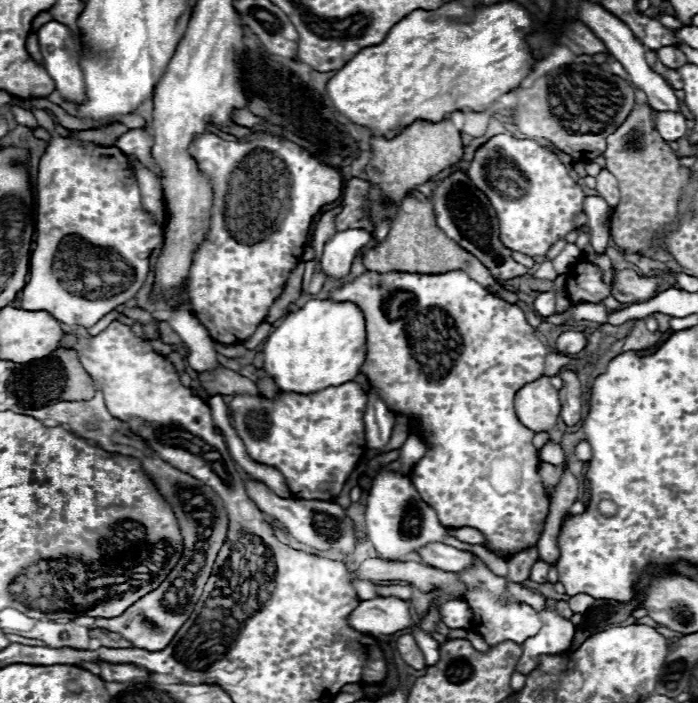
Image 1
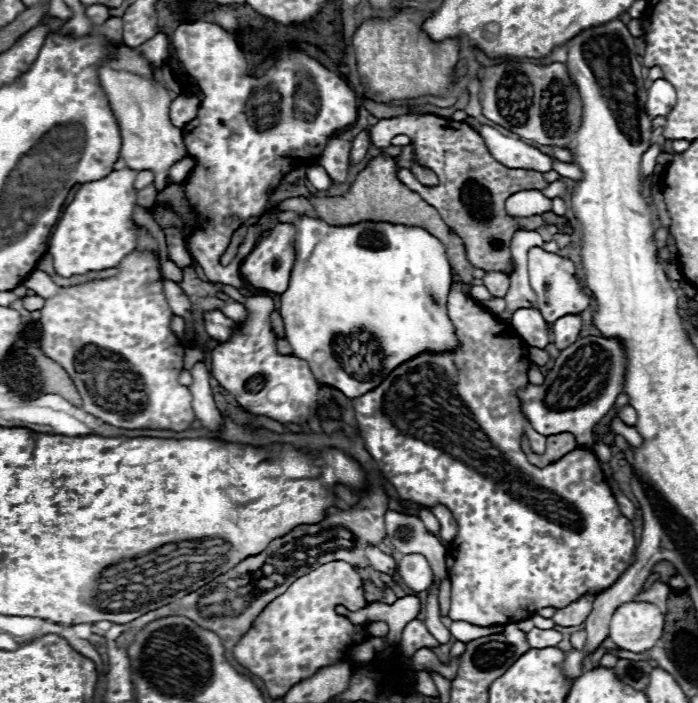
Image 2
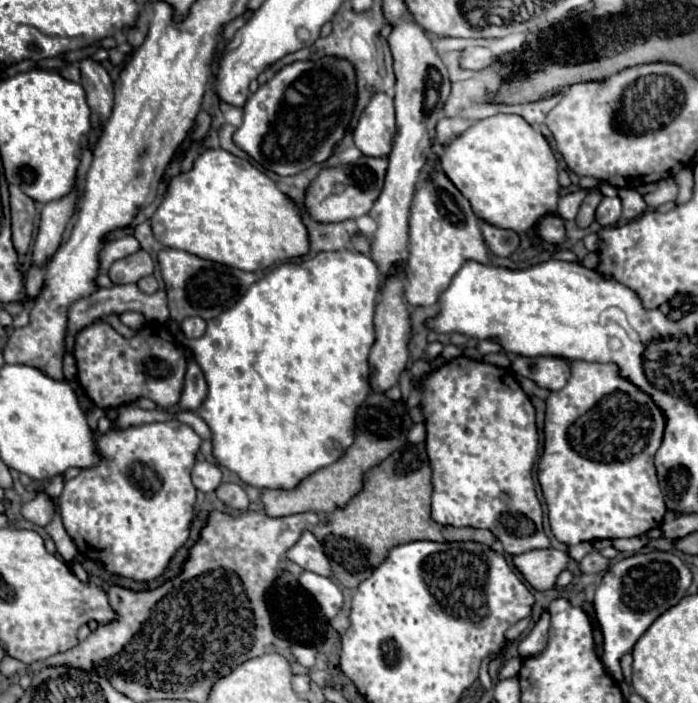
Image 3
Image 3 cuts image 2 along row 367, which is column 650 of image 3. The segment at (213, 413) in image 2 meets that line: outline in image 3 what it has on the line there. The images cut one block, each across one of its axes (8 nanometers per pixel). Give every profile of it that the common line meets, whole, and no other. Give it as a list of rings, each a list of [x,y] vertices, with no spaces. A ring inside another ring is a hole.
[[[668,178],[668,180],[660,180],[656,192],[646,194],[644,200],[646,200],[646,204],[648,204],[650,208],[656,208],[656,206],[660,206],[660,204],[664,204],[664,202],[676,200],[676,194],[678,194],[678,184],[676,184],[674,178]]]

